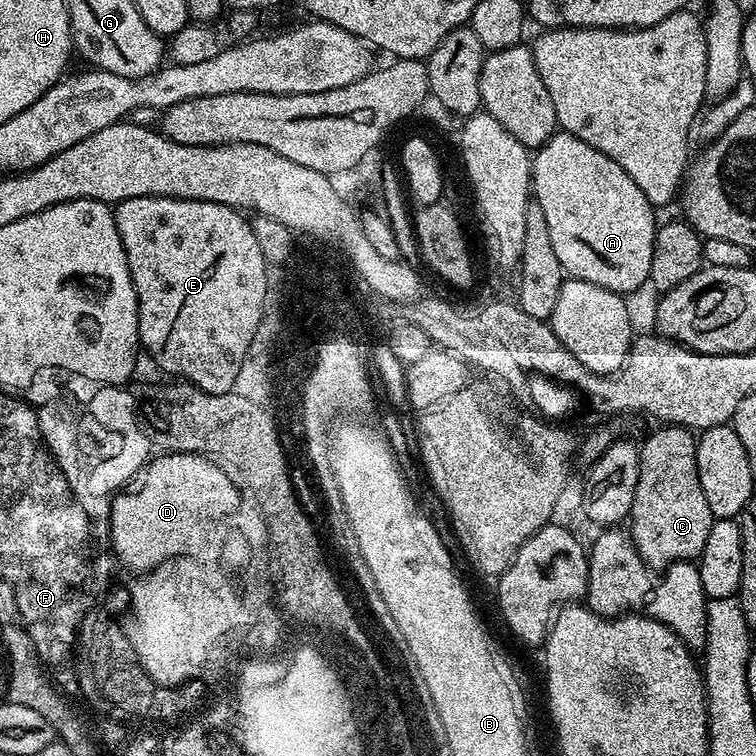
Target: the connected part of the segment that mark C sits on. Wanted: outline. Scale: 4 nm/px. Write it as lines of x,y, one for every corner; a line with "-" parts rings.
660,426
657,432
649,434
645,444
639,445
638,490
634,490
630,535
636,553
643,558
649,569
667,570
671,564
695,561
706,546
706,538
710,538
714,517
706,502
706,494
702,494
702,482
698,478
696,442
697,437
686,427

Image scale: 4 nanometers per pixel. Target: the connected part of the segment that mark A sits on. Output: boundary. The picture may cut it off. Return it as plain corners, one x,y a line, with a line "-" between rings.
563,130
557,131
556,135
548,139
548,143
539,148
532,160
532,192
535,203
540,204
542,214
546,214
546,226
550,226
550,246
554,246
554,254
558,254
558,262
571,279
585,280
594,286
602,286
606,290
621,294
629,294
628,292
634,291
635,288
649,283
650,258
654,254
654,238
656,237
658,219
656,220
655,214
652,213
655,212
654,206
646,198
646,194
642,194
642,190
638,190
638,182
634,182
634,178
630,178
630,174
626,174
626,170
622,170
622,166
618,166
618,162
614,162
594,146
582,142
577,136
572,136

